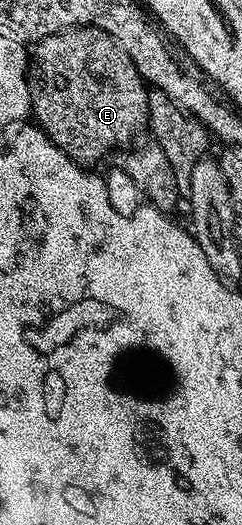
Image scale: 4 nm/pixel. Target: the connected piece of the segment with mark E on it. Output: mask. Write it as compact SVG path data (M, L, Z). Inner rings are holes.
M65 28L37 41L28 60L28 79L30 110L33 119L38 119L37 127L79 162L98 160L105 152L129 145L137 132L147 131L148 85L124 46L104 30Z

